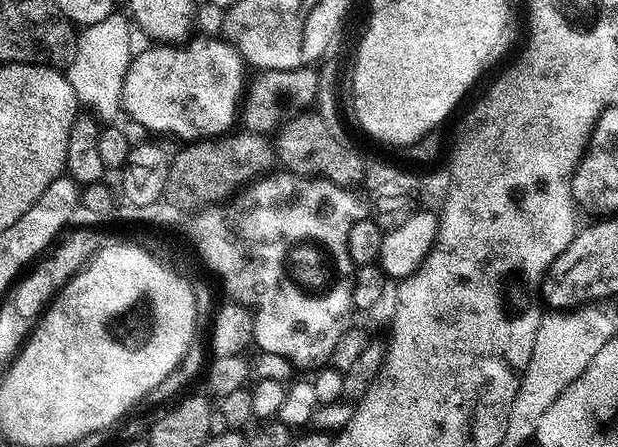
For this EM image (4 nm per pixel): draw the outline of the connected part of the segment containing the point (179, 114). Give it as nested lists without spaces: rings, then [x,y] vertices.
[[[194,36],[185,44],[154,44],[151,45],[151,50],[146,50],[143,54],[135,53],[123,82],[122,110],[126,114],[130,113],[130,118],[136,125],[143,126],[146,130],[155,130],[158,134],[183,138],[181,141],[186,144],[194,144],[199,140],[218,140],[229,135],[235,129],[234,121],[240,118],[244,91],[248,86],[248,66],[235,46],[218,38]]]

